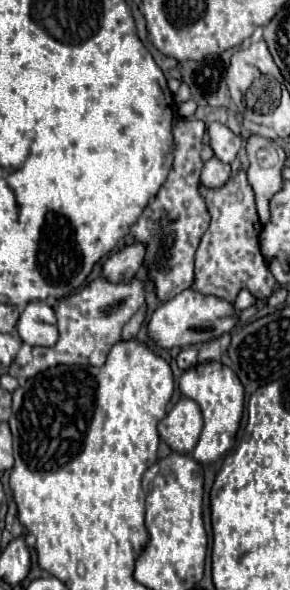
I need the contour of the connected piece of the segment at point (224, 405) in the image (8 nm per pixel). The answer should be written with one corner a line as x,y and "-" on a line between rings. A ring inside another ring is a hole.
211,361
187,369
179,379
179,389
187,399
193,399
203,413
203,431
193,457
197,457
199,463
211,463
231,447
239,429
239,419
243,413
243,385
227,365

